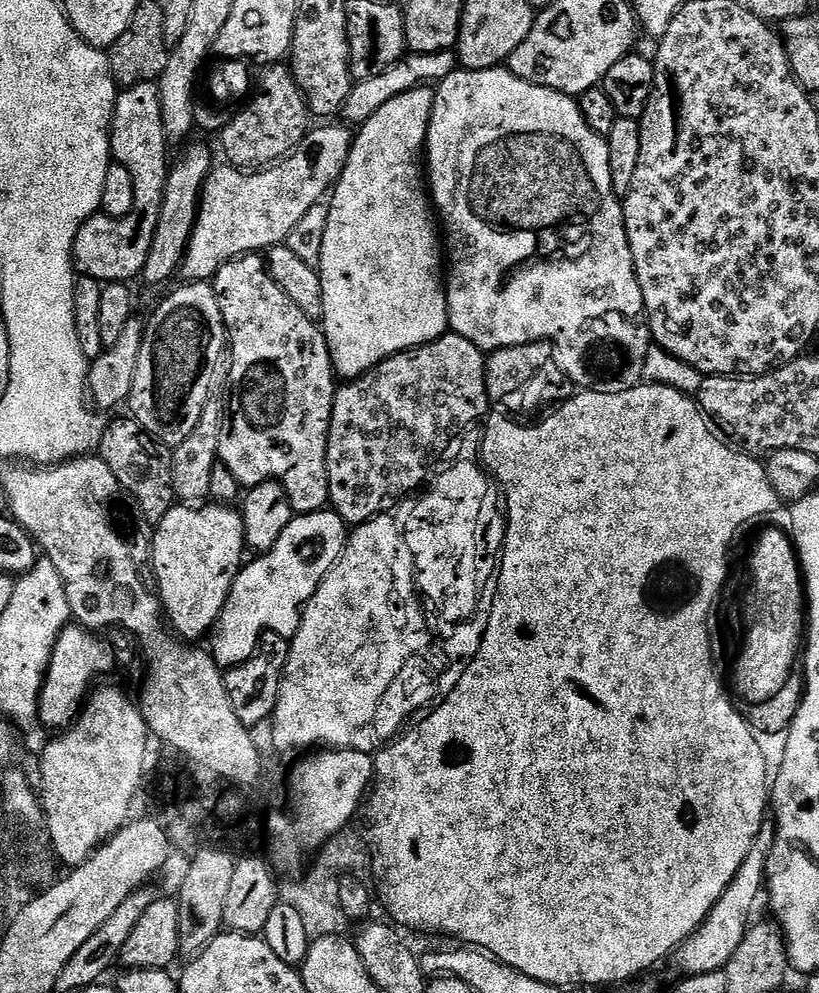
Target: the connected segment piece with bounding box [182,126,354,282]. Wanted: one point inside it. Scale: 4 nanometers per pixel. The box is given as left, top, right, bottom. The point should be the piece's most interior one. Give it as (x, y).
(241, 212)

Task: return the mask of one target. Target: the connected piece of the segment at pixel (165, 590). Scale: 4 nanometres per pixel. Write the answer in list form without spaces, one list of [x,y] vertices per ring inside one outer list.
[[[215,502],[200,507],[174,506],[155,525],[150,536],[154,587],[163,615],[181,641],[199,641],[199,636],[207,637],[216,627],[232,584],[245,563],[244,552],[243,518],[232,506]]]

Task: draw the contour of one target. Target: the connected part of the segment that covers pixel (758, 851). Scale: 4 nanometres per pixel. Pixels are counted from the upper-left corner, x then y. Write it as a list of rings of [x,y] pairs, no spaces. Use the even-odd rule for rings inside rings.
[[[766,822],[758,830],[754,838],[754,846],[750,854],[746,854],[746,862],[738,870],[738,874],[730,882],[728,889],[718,898],[718,902],[710,910],[710,914],[700,923],[700,927],[680,945],[675,953],[674,961],[681,968],[684,976],[697,976],[721,971],[738,950],[738,942],[742,942],[745,932],[750,927],[748,915],[756,904],[756,899],[761,899],[766,888],[766,873],[768,870],[768,851],[776,841],[775,823]]]

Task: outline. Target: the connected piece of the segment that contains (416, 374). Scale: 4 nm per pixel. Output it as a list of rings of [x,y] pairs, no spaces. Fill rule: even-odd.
[[[449,331],[434,342],[399,352],[374,366],[363,376],[341,383],[336,389],[336,397],[332,403],[330,414],[330,430],[328,431],[328,449],[326,450],[326,474],[328,475],[328,504],[331,511],[337,512],[344,519],[345,525],[365,524],[376,516],[385,515],[395,509],[397,503],[411,497],[425,483],[429,475],[428,467],[467,430],[471,424],[479,425],[489,415],[490,401],[486,390],[486,356],[474,342],[462,338],[457,332]]]

